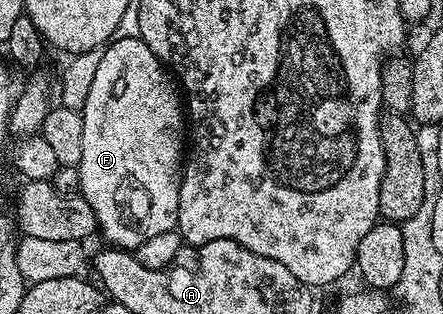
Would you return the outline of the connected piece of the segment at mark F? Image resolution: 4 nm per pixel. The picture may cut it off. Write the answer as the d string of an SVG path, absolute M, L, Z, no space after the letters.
M116 37L100 51L98 70L84 102L80 190L94 209L104 243L135 249L158 233L177 230L180 176L186 158L186 107L178 83L138 37Z

